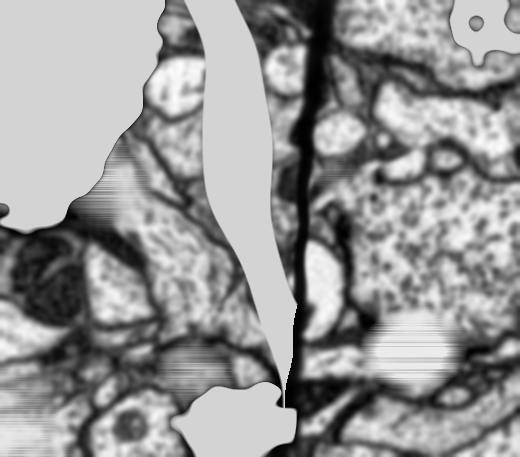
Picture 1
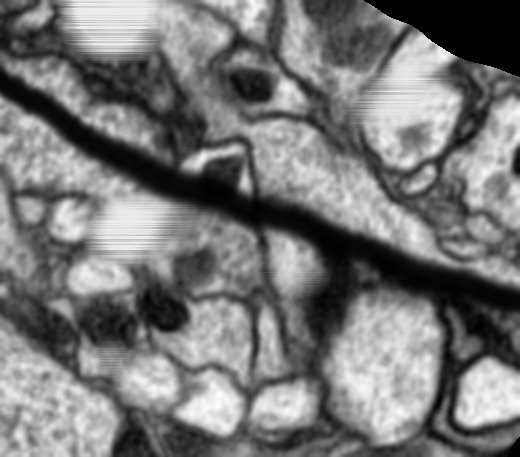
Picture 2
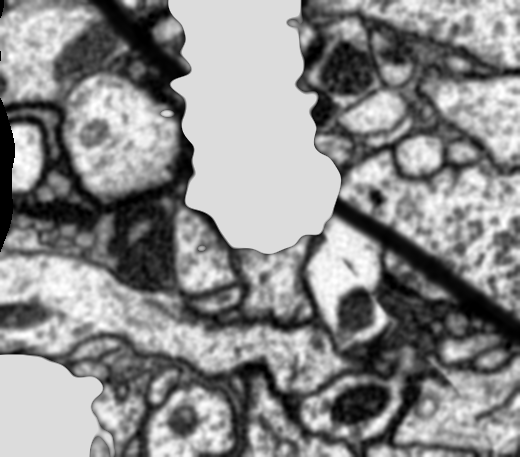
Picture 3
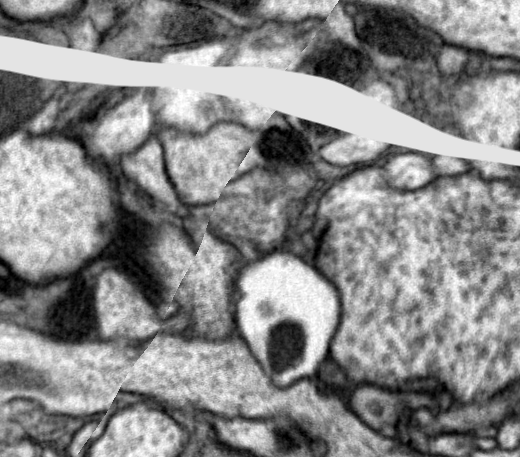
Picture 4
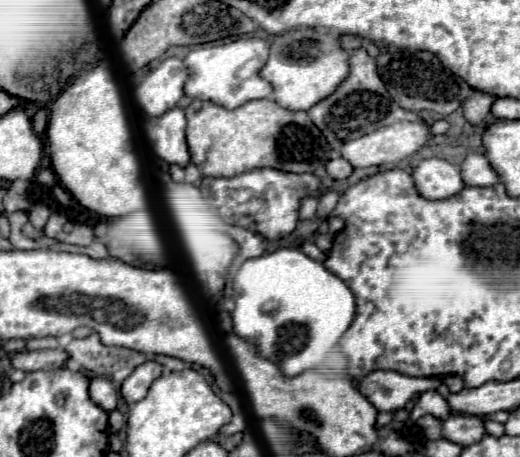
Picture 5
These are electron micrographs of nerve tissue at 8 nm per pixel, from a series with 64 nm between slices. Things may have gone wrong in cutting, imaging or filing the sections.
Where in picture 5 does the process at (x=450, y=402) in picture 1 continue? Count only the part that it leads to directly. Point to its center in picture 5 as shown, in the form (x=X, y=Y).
(x=466, y=430)

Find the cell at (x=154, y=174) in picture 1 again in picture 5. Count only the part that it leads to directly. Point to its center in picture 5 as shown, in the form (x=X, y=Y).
(x=166, y=136)

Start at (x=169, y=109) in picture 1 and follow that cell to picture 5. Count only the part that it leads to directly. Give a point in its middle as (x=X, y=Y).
(x=225, y=74)

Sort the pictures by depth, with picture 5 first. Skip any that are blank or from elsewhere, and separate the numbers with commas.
5, 4, 2, 3, 1

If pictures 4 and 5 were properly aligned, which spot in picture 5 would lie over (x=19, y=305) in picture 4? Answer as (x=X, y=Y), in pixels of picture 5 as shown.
(x=91, y=236)

